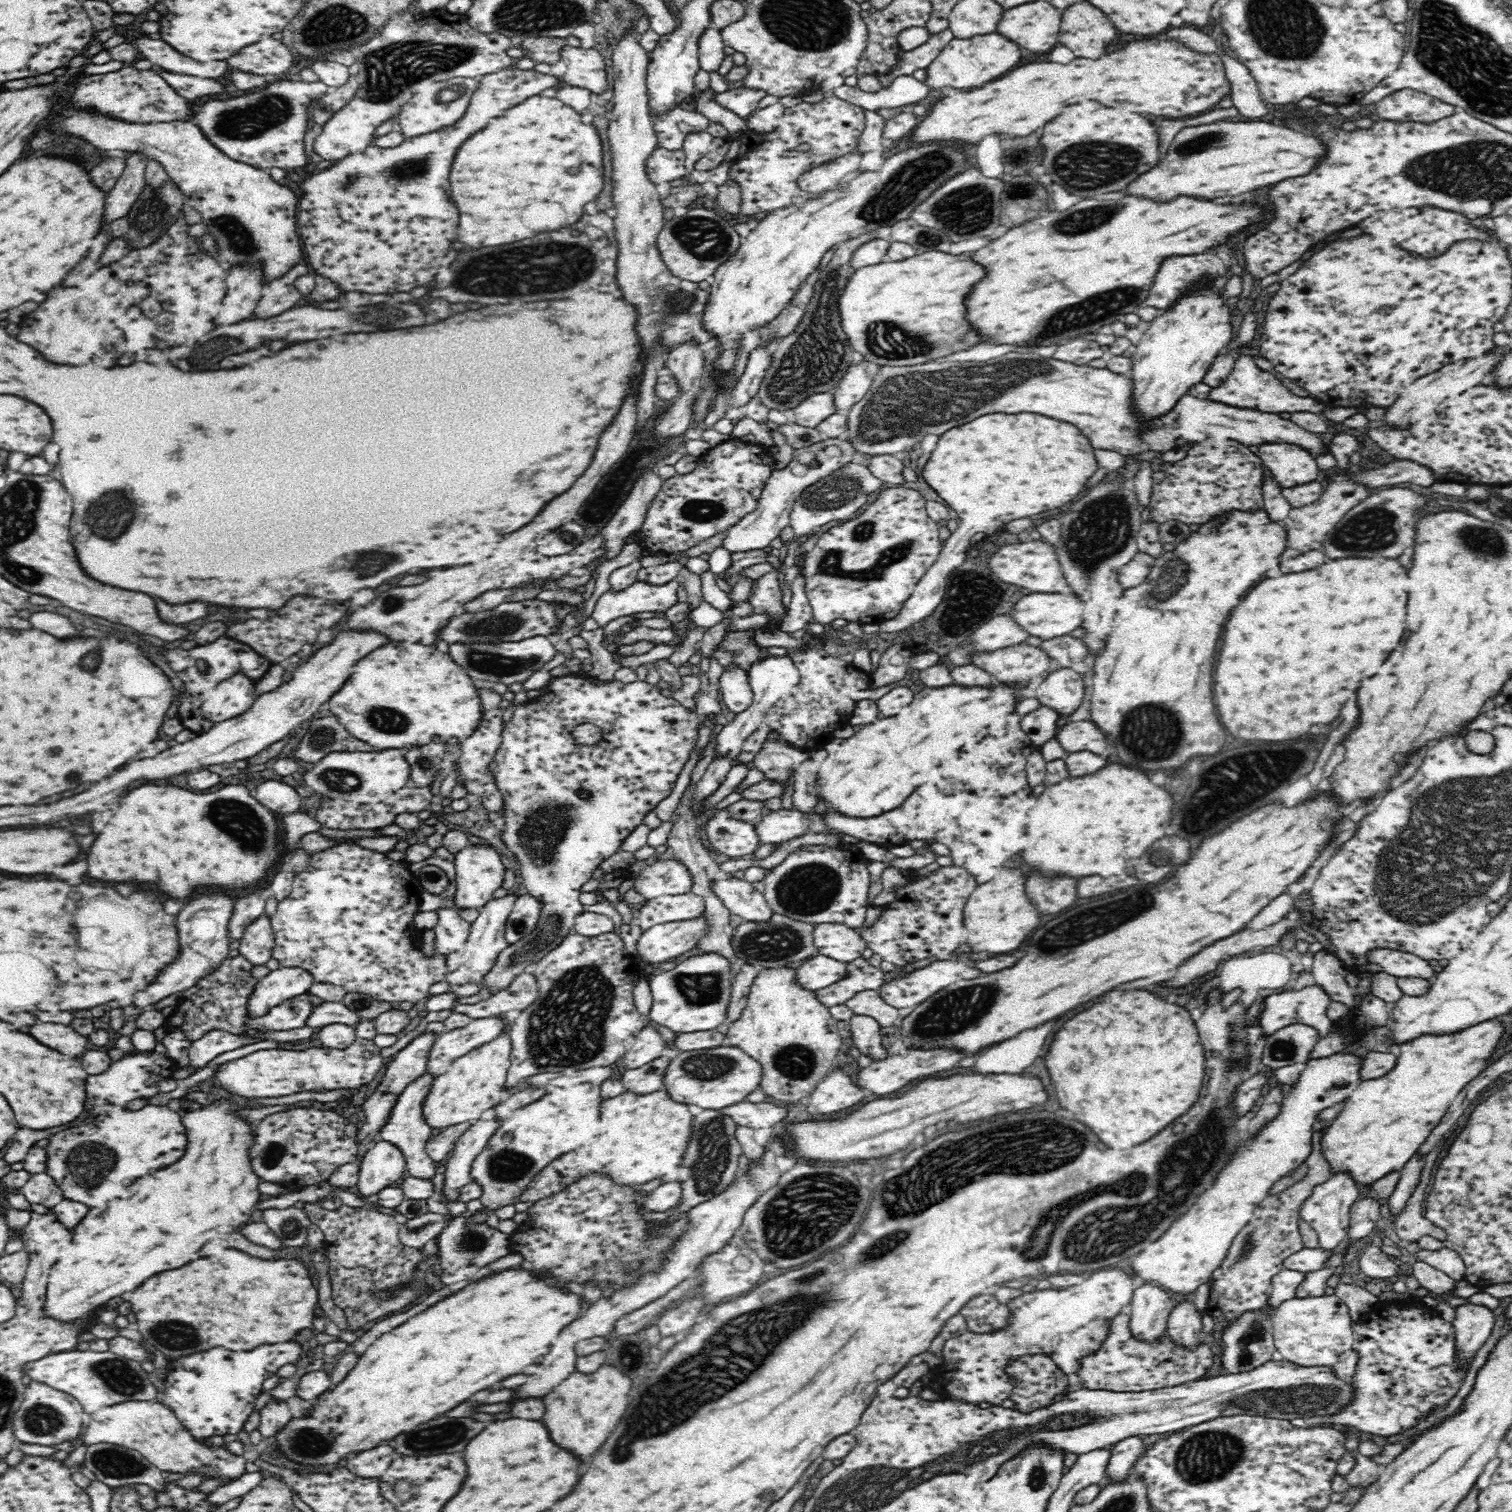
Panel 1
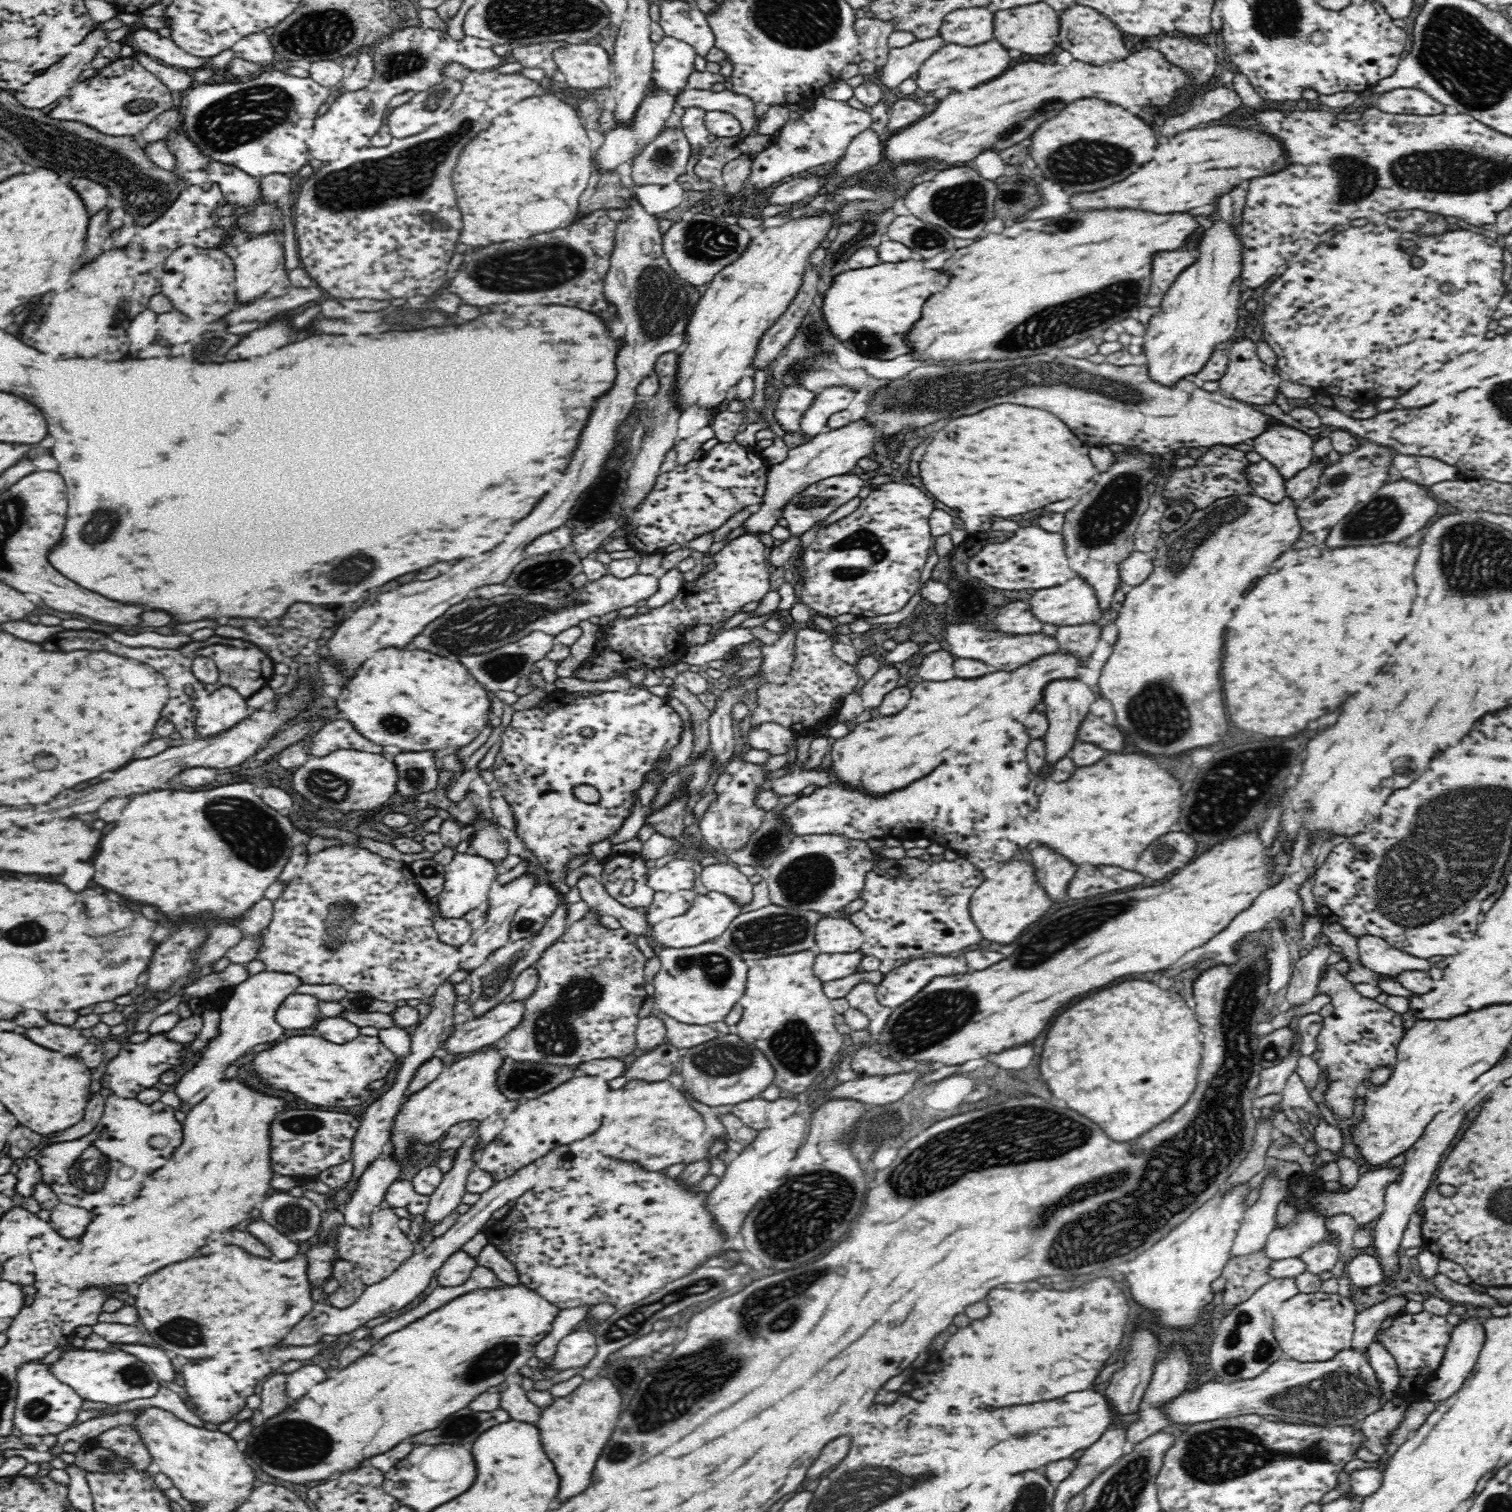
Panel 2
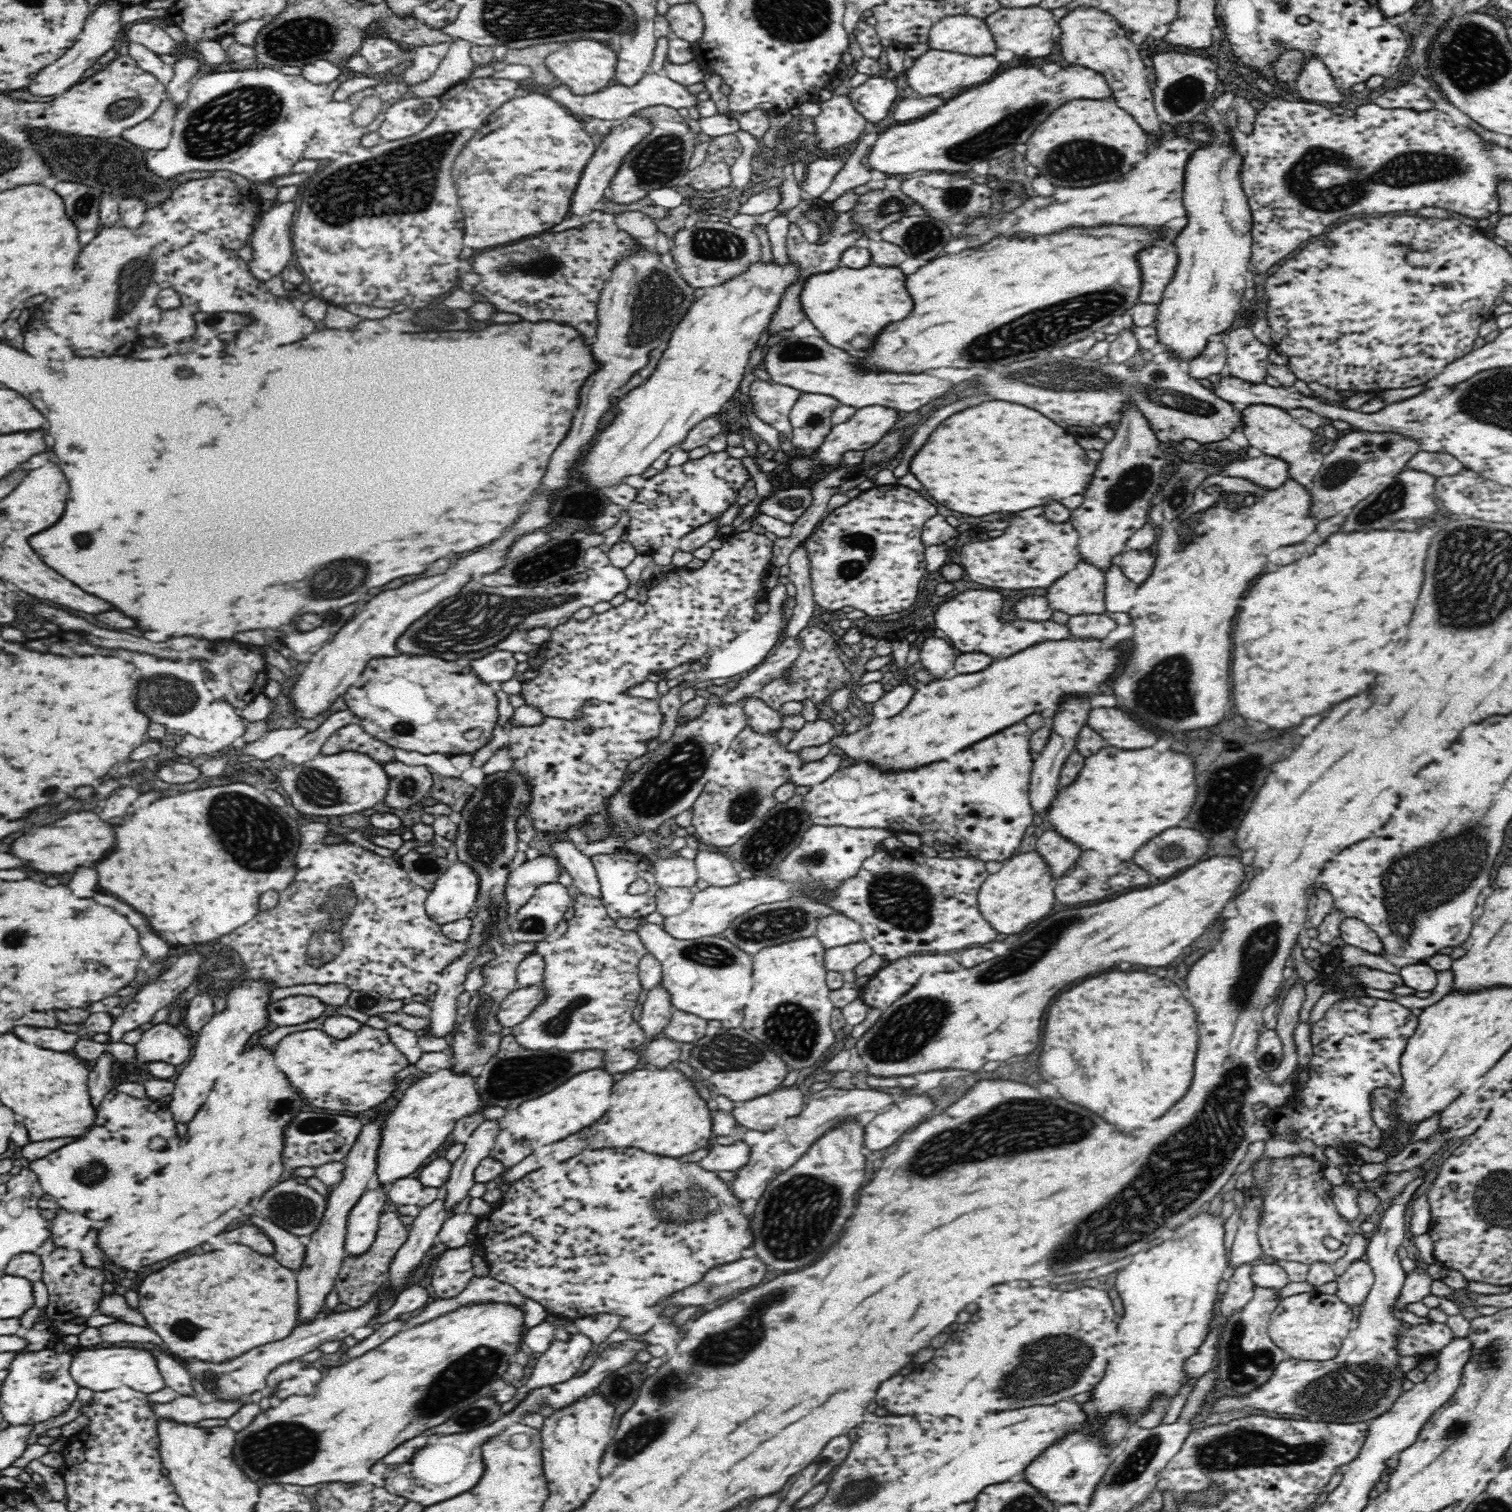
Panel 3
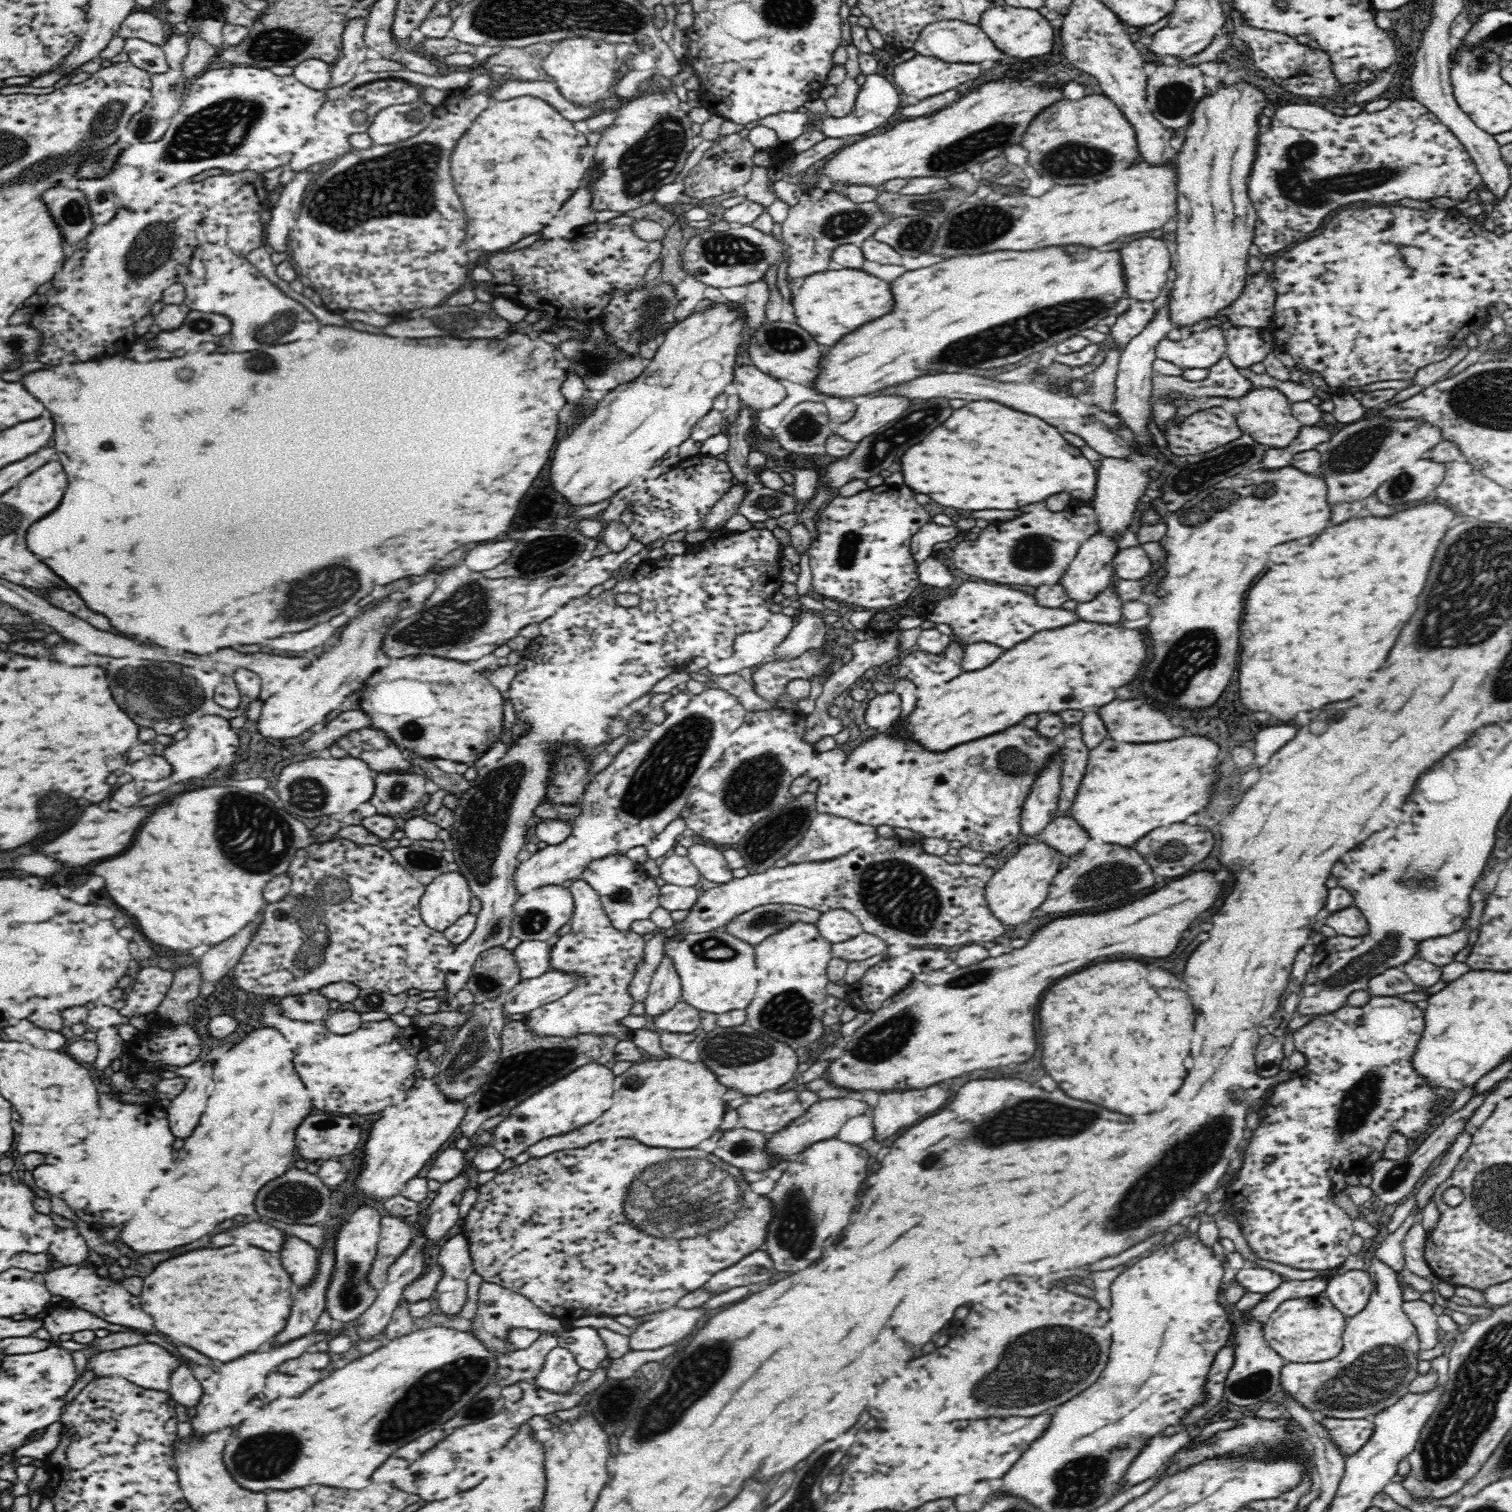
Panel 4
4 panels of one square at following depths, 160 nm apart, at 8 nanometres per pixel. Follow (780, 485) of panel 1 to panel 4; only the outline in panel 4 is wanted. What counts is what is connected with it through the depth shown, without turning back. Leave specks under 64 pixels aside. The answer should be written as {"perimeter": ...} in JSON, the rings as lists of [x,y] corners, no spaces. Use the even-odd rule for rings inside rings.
{"perimeter":[[[872,394],[854,397],[851,402],[856,404],[856,413],[846,422],[834,427],[835,434],[850,442],[860,442],[868,434],[876,432],[890,420],[898,418],[908,406],[910,400],[897,394]]]}

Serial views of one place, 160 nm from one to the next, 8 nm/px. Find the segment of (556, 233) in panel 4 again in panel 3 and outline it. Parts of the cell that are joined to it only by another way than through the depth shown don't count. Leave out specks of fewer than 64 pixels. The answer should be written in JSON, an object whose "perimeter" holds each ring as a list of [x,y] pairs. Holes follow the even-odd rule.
{"perimeter":[[[632,115],[620,123],[620,126],[612,134],[608,134],[604,138],[604,142],[601,142],[600,146],[596,148],[594,155],[591,156],[591,160],[580,177],[580,184],[578,184],[576,194],[572,198],[572,204],[570,204],[570,216],[572,218],[582,219],[596,208],[596,204],[607,195],[609,184],[616,175],[618,168],[620,168],[624,156],[627,156],[628,152],[634,149],[634,146],[640,143],[651,131],[651,124],[646,119],[638,117],[638,115]]]}

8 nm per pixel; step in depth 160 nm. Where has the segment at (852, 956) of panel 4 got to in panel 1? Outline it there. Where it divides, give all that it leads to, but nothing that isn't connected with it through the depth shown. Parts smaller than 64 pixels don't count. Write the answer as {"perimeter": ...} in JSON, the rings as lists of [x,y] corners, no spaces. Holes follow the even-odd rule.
{"perimeter":[[[814,954],[797,965],[797,982],[808,990],[820,990],[847,975],[848,962],[840,962],[822,954]]]}

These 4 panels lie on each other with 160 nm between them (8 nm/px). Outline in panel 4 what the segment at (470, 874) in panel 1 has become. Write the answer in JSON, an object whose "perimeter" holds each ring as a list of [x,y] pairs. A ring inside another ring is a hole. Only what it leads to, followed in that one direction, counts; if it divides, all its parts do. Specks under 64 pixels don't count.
{"perimeter":[[[447,871],[427,885],[419,900],[420,916],[432,930],[444,932],[470,912],[472,896],[464,875]]]}

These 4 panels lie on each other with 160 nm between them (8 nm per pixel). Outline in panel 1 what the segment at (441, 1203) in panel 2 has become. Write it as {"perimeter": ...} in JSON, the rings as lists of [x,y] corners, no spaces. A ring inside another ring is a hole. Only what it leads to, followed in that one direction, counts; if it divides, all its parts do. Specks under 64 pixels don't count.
{"perimeter":[[[487,1116],[481,1120],[473,1122],[458,1140],[456,1146],[448,1157],[445,1165],[445,1178],[441,1188],[441,1194],[445,1206],[459,1200],[460,1189],[466,1186],[472,1177],[470,1171],[472,1163],[486,1147],[490,1137],[498,1130],[501,1122]]]}

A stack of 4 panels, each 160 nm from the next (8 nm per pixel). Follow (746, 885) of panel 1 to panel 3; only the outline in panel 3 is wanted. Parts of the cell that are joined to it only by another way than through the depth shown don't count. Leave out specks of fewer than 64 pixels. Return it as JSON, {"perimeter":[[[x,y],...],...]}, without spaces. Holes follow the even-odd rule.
{"perimeter":[[[696,850],[694,862],[699,877],[710,883],[711,886],[731,886],[739,880],[732,862],[726,859],[723,854]]]}

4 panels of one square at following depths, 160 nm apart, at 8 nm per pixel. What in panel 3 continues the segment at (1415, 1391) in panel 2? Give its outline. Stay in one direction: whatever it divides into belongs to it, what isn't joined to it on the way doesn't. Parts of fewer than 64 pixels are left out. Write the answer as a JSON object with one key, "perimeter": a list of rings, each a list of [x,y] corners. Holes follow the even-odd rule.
{"perimeter":[[[1429,1323],[1404,1329],[1399,1338],[1401,1356],[1420,1356],[1428,1359],[1426,1354],[1432,1350],[1442,1350],[1456,1338],[1447,1323]]]}

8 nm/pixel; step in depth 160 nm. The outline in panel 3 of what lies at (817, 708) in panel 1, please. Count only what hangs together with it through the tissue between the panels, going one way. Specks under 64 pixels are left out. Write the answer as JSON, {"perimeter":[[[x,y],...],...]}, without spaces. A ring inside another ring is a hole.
{"perimeter":[[[804,628],[799,636],[804,643],[804,652],[784,675],[788,676],[788,680],[783,676],[771,681],[757,694],[760,700],[768,703],[768,706],[774,710],[778,710],[784,702],[790,702],[790,700],[802,701],[804,698],[808,698],[815,704],[824,702],[828,698],[828,694],[842,688],[846,682],[850,682],[851,674],[838,658],[838,652],[836,652],[838,644],[833,640],[832,634],[827,633],[823,628],[814,628],[814,630]]]}

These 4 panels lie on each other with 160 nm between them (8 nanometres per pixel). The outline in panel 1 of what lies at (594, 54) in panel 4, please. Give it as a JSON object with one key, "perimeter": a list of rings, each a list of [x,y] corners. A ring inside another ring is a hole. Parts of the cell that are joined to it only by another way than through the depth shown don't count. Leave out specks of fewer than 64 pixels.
{"perimeter":[[[565,46],[559,53],[566,65],[563,76],[566,84],[586,88],[596,94],[608,88],[604,57],[599,50]]]}

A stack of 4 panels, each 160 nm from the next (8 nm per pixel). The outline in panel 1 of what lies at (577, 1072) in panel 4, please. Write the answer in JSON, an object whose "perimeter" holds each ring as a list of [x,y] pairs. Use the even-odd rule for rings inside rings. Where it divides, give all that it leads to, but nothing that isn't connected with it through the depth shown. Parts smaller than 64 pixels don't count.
{"perimeter":[[[594,1083],[576,1084],[570,1088],[554,1087],[536,1102],[532,1102],[501,1122],[486,1147],[472,1163],[470,1176],[479,1182],[483,1193],[480,1200],[487,1210],[514,1205],[514,1198],[531,1180],[548,1166],[548,1162],[578,1149],[598,1134],[601,1087]]]}

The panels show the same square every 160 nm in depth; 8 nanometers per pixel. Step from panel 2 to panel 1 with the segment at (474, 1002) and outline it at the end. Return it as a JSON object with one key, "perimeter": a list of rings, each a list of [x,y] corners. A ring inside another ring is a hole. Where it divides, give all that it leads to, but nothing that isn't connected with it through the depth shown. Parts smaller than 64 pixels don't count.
{"perimeter":[[[575,675],[559,677],[541,690],[540,696],[535,701],[527,701],[515,708],[510,722],[503,725],[502,736],[504,736],[504,740],[502,740],[502,744],[500,744],[500,748],[494,754],[494,758],[488,768],[492,771],[494,782],[503,796],[504,806],[502,815],[506,822],[506,832],[500,836],[503,838],[505,844],[510,846],[510,850],[514,852],[514,858],[519,862],[523,886],[526,887],[529,894],[533,894],[542,903],[542,912],[540,913],[536,928],[530,934],[518,940],[518,942],[509,944],[502,950],[498,954],[498,958],[494,962],[494,966],[492,966],[490,972],[484,974],[483,986],[487,988],[489,994],[495,995],[496,993],[500,993],[501,990],[507,989],[518,975],[531,970],[531,967],[536,962],[540,962],[541,958],[544,958],[544,955],[548,954],[548,951],[554,950],[572,932],[576,917],[584,912],[579,899],[581,886],[590,880],[592,872],[600,866],[603,860],[610,858],[612,854],[616,854],[620,850],[619,846],[624,842],[624,838],[638,824],[642,824],[646,812],[650,812],[650,810],[658,806],[661,800],[670,796],[678,774],[684,768],[686,760],[690,758],[690,752],[694,750],[694,746],[697,744],[698,722],[702,721],[703,719],[698,716],[697,712],[689,712],[680,702],[672,699],[668,693],[664,693],[655,688],[655,686],[647,684],[646,681],[637,681],[629,684],[614,681],[610,682],[610,684],[604,684],[604,686],[597,686],[591,680],[588,680],[586,676]],[[586,723],[599,726],[602,729],[602,740],[597,744],[584,745],[574,741],[574,737],[572,736],[574,727]],[[576,790],[586,790],[586,792],[592,794],[592,798],[590,800],[582,800],[582,798],[576,795]]]}

